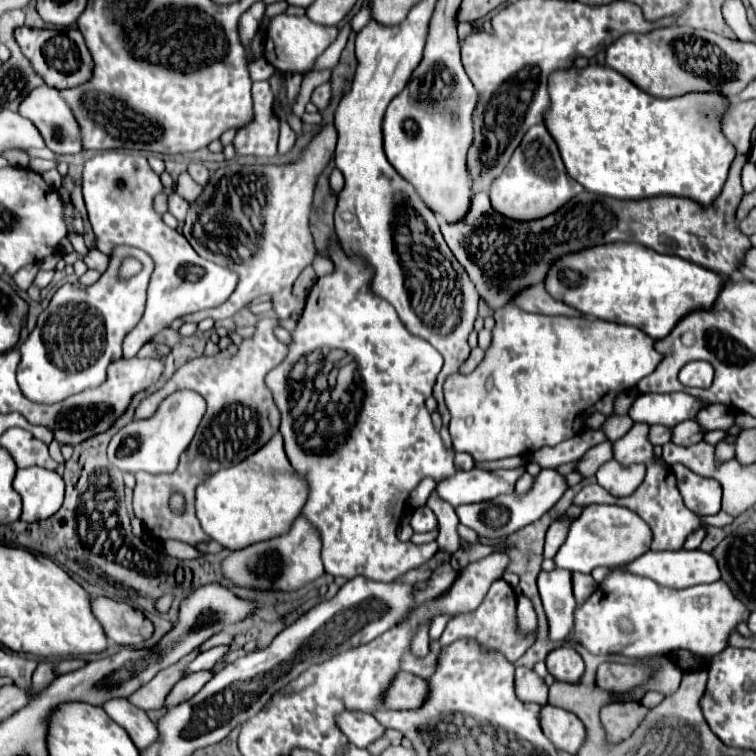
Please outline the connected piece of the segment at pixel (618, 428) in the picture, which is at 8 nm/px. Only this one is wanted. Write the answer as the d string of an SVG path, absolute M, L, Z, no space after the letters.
M613 416L613 418L607 418L607 420L601 424L601 430L603 430L603 434L605 434L611 442L615 442L615 440L619 440L625 432L629 432L631 426L633 426L633 424L631 424L629 416Z

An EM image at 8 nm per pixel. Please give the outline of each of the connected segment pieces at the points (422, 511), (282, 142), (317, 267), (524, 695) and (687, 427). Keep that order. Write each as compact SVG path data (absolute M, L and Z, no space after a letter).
M429 506L415 508L413 516L411 516L411 528L415 532L431 532L437 528L437 516L433 514L433 510Z
M279 120L279 128L281 128L281 136L279 136L279 152L285 154L291 150L291 146L295 144L295 132L291 130L291 126L285 120Z
M317 256L315 260L313 260L313 270L315 270L315 274L317 276L325 276L325 274L329 274L329 272L333 272L333 262L329 260L329 258L325 258L325 256Z
M519 666L515 670L515 694L523 702L535 702L541 706L547 704L547 684L525 666Z
M693 418L693 420L687 420L687 422L681 422L673 428L673 442L679 444L679 446L691 446L695 444L697 440L703 438L703 428L701 424Z

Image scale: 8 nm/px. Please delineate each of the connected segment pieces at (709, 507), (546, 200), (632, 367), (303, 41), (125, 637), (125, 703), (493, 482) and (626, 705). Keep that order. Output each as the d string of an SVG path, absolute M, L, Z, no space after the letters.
M673 464L671 472L675 472L679 492L687 504L687 508L697 514L717 514L721 510L721 484L709 478L701 478L693 474L683 464Z
M537 124L527 130L523 136L519 148L511 156L507 168L503 170L503 176L491 184L489 198L491 206L505 218L515 220L515 222L529 222L529 220L539 220L551 212L557 212L567 200L583 192L581 184L571 182L563 160L559 156L557 144L547 132L543 124Z
M507 304L507 306L503 306L503 310L499 308L495 312L493 340L491 340L489 348L485 350L485 358L481 360L481 364L471 374L459 374L459 372L451 374L443 384L445 404L451 410L449 432L451 432L451 440L453 440L453 452L467 452L467 454L473 456L473 460L479 462L479 460L501 460L501 458L509 458L509 456L521 456L521 454L535 452L543 446L557 446L559 442L575 436L575 410L587 410L587 406L593 406L597 402L605 404L607 410L613 410L617 394L621 394L623 390L635 388L641 378L649 376L657 368L659 362L661 362L661 356L655 352L653 340L645 332L639 332L639 328L635 328L635 326L605 322L605 320L597 320L597 318L591 320L591 318L585 318L585 316L567 318L567 316L529 314L529 312L523 312L521 308L517 308L513 304Z
M277 14L271 18L265 38L265 50L263 56L269 64L275 64L281 72L307 72L315 58L323 54L323 50L337 38L335 26L319 26L311 22L307 16L291 16L291 14Z
M105 596L91 600L95 618L99 618L105 636L119 646L139 646L153 634L153 624L145 614L125 602Z
M127 698L107 700L107 704L103 704L103 710L109 714L111 720L115 720L121 728L125 728L125 732L139 750L147 748L157 740L159 736L157 726L147 718L147 714L141 708L131 706Z
M525 466L515 470L479 470L473 468L469 472L461 470L459 474L451 476L451 480L443 480L437 484L437 492L443 500L447 500L453 508L471 502L493 500L495 496L507 494L515 490L515 482L525 472Z
M611 702L601 708L601 722L607 730L611 742L621 742L631 736L631 732L645 718L649 708L641 702Z

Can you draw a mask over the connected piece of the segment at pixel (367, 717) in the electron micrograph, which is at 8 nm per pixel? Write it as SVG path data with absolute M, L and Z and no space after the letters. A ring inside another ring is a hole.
M343 712L343 716L339 716L339 730L359 748L367 748L385 732L385 728L367 712Z

